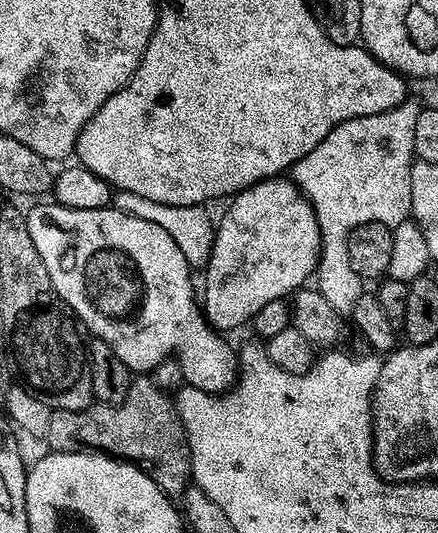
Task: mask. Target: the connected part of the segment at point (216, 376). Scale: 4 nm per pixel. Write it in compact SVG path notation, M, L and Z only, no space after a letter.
M105 205L98 209L90 209L90 213L72 213L66 212L57 207L49 206L48 211L35 212L32 220L32 228L34 229L34 241L38 241L38 253L42 253L42 262L46 264L46 273L50 273L50 281L54 281L54 293L58 293L58 297L62 297L62 301L66 301L66 305L72 312L80 318L81 323L100 323L100 319L96 319L96 315L92 315L92 311L88 311L88 303L84 303L84 291L80 291L80 287L84 287L84 259L88 259L88 267L86 269L90 275L88 277L96 277L96 279L110 279L110 275L114 273L110 267L122 267L122 261L130 261L132 265L132 273L136 277L136 293L130 305L114 305L114 315L104 315L106 319L106 333L98 333L95 338L100 341L107 341L108 347L118 357L118 361L122 361L122 365L126 365L134 373L152 373L155 368L164 359L174 358L180 363L182 373L184 374L184 382L189 386L196 386L198 389L204 390L207 395L220 395L227 392L229 388L235 384L238 378L238 351L234 346L231 347L227 343L225 336L215 328L215 316L212 314L211 304L206 298L206 291L200 288L202 277L194 269L194 265L186 257L186 249L182 249L182 245L178 245L174 233L170 233L167 229L162 229L162 225L158 225L158 221L146 221L146 217L134 217L134 213L122 213L118 209L114 209L111 205Z

